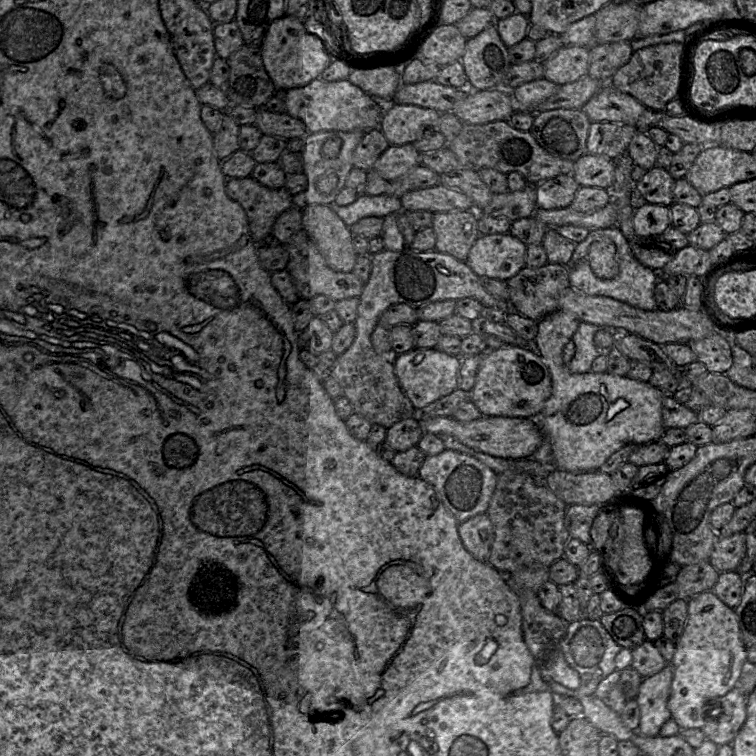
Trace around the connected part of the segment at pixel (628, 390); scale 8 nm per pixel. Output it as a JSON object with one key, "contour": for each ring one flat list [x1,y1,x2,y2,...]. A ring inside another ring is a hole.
{"contour":[[557,309,537,321,537,333,533,345,528,346,539,353,549,369,552,391,538,415,540,428,548,439,553,453,553,466,572,473,596,471,617,450,629,445,645,445,658,441,666,430,662,422,662,402,665,395,649,382,609,373,571,373,563,362,564,346,576,332,580,320,571,313]]}

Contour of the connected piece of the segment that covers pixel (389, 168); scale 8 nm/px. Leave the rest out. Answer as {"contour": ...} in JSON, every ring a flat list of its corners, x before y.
{"contour":[[413,143,390,145,379,156,372,169,387,181,392,181,421,164,420,154]]}

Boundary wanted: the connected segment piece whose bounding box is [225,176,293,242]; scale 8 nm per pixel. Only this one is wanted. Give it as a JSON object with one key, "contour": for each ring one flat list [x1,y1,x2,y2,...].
{"contour":[[251,176,228,178,225,187,228,197,244,209,255,242,272,235,277,217,293,205,285,187,271,189]]}

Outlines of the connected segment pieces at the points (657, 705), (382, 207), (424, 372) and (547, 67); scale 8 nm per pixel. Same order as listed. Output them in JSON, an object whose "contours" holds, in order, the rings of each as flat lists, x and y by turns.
{"contours":[[[669,663,660,672,643,678,636,697,640,709,640,734,657,736,662,725,672,718,668,708,672,678]],[[362,193,349,205,340,206,334,202,329,204,329,206,348,227,351,227,364,217,375,216,384,218,388,214,402,211,400,197,388,194,368,195]],[[416,348,391,356,398,382,417,411,458,388,458,371,461,358,449,355,437,348]],[[563,46,544,64,544,78,557,85,577,81,588,75,590,48]]]}

